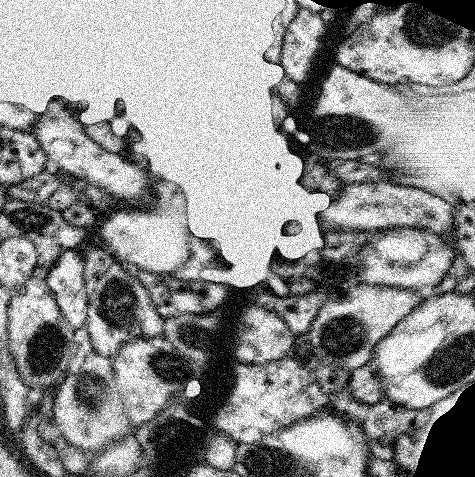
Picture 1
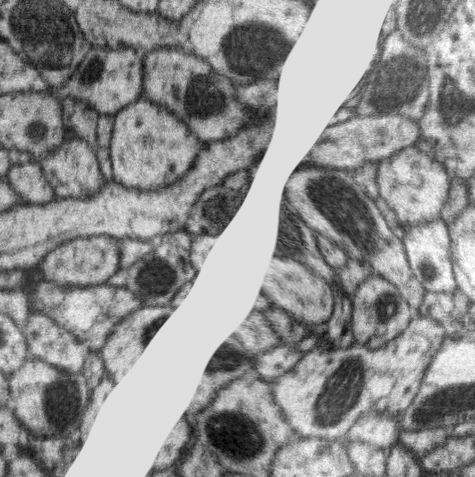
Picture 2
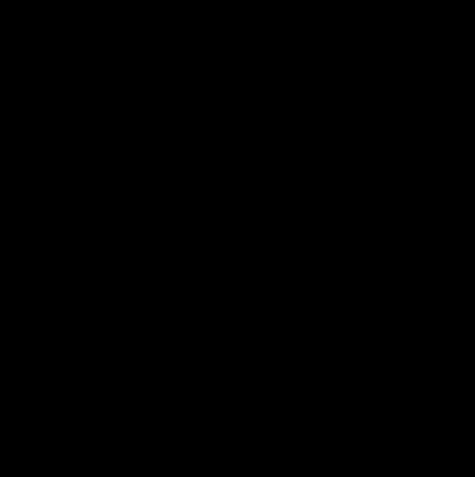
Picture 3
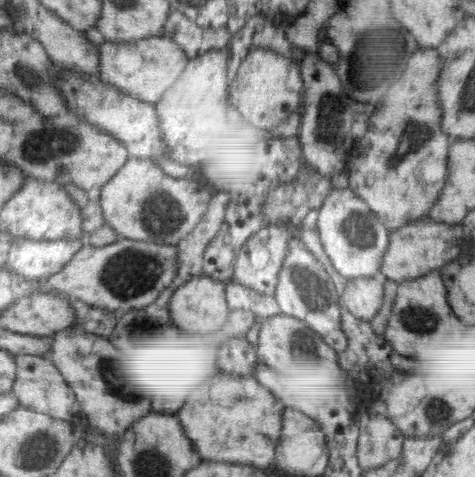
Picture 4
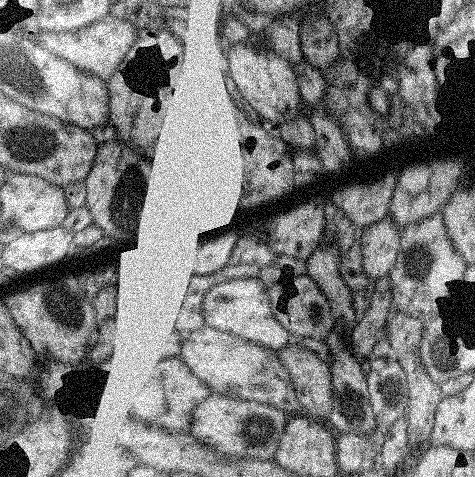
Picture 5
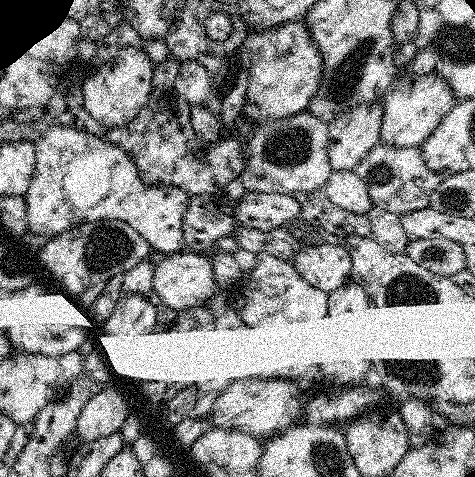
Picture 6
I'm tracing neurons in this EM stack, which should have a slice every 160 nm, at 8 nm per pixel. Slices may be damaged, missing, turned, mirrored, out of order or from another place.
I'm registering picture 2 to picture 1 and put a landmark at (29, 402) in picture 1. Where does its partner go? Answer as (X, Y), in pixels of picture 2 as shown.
(71, 443)

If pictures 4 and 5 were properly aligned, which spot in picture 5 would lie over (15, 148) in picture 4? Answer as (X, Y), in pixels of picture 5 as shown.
(12, 145)

